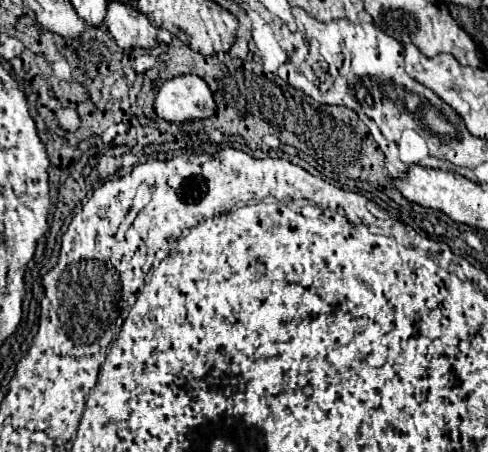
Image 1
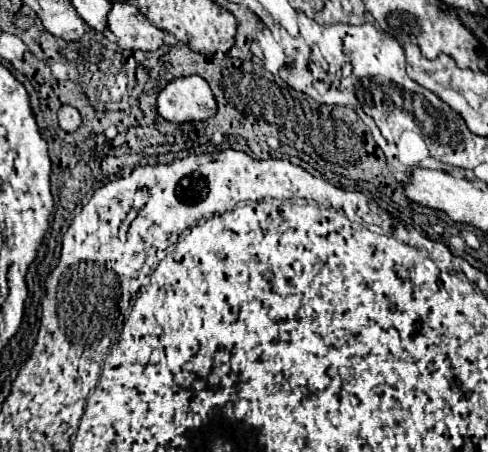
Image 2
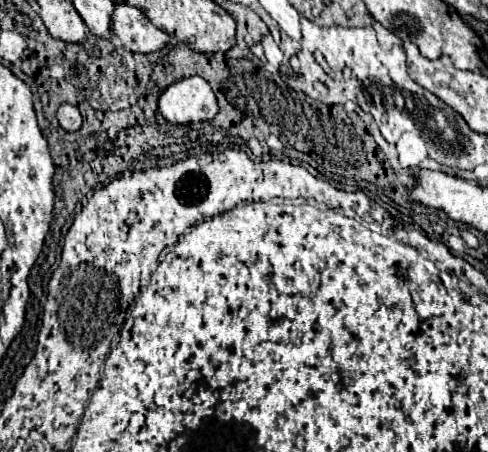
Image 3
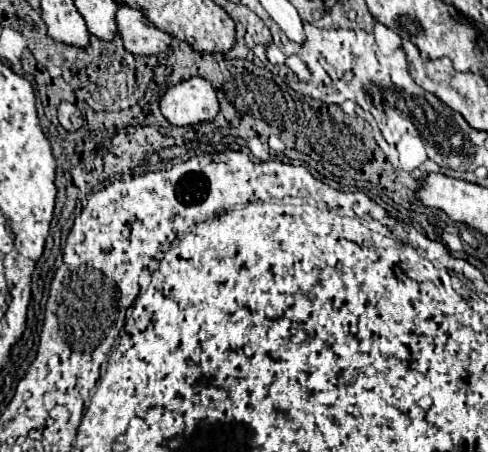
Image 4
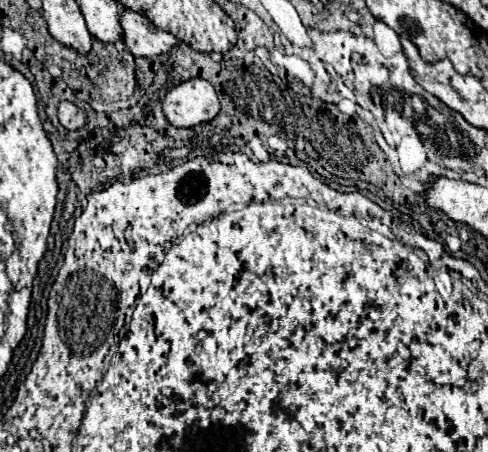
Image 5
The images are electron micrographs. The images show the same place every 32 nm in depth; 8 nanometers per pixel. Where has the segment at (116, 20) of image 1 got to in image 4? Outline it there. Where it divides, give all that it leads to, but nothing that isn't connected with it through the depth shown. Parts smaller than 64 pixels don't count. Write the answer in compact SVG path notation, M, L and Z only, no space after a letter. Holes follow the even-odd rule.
M120 6L116 12L116 34L132 54L158 54L172 42L170 34L158 30L140 10L128 6Z

